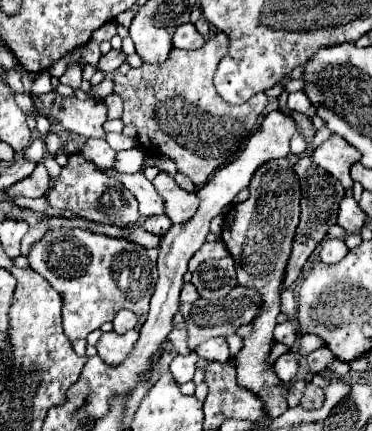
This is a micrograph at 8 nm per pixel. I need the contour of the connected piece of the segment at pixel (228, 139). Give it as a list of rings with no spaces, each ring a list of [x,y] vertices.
[[[218,31],[200,49],[194,49],[194,51],[172,49],[168,55],[168,61],[162,65],[144,63],[138,69],[130,69],[126,75],[122,75],[122,73],[112,75],[116,95],[120,95],[124,101],[122,121],[136,125],[138,141],[140,141],[142,149],[148,155],[164,155],[164,157],[172,159],[176,163],[178,171],[188,175],[196,187],[204,185],[216,169],[220,169],[222,165],[226,165],[232,159],[234,151],[238,151],[244,137],[248,137],[252,133],[254,125],[258,123],[258,117],[262,115],[262,111],[266,107],[264,93],[254,95],[250,101],[246,101],[240,107],[234,107],[220,99],[220,95],[214,89],[212,77],[214,77],[214,71],[216,71],[220,59],[226,55],[226,51],[228,51],[228,37],[222,31]]]

